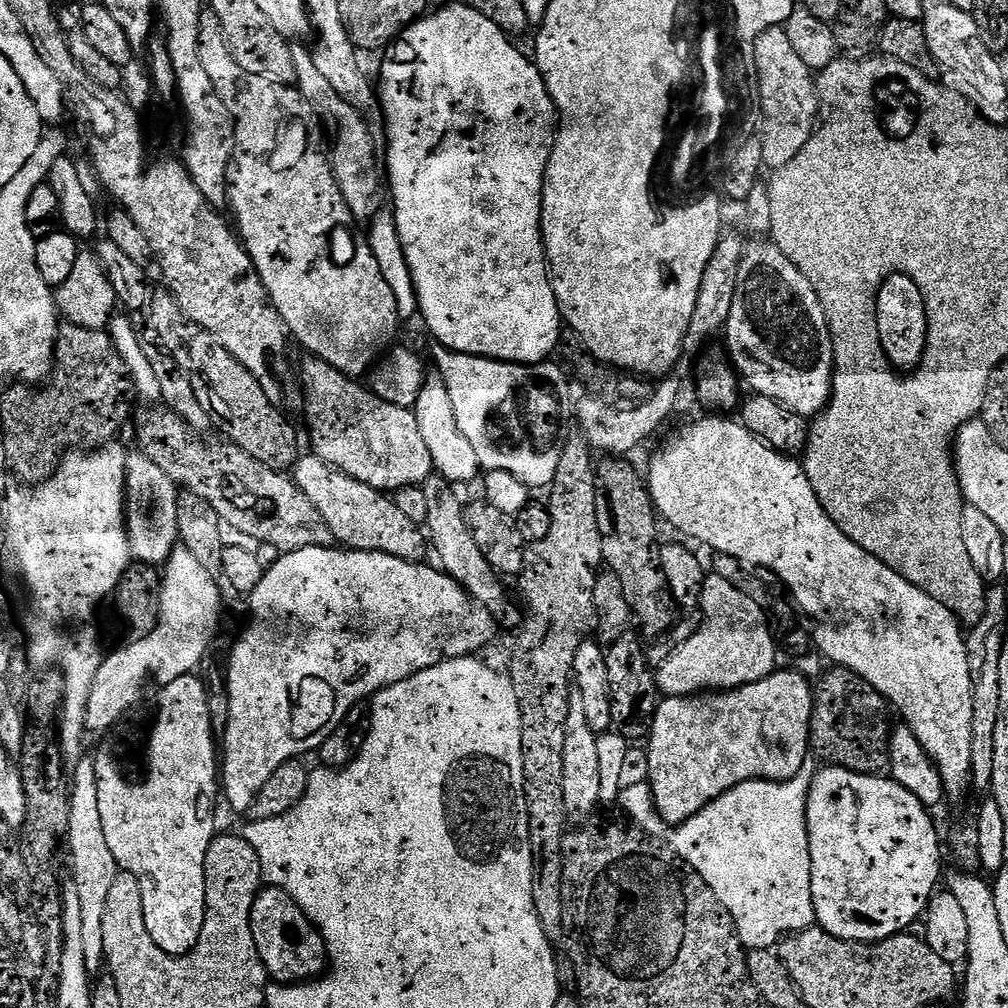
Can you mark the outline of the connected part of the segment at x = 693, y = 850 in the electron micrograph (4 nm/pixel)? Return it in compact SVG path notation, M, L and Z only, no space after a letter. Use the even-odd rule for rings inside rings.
M806 762L802 766L800 773L789 780L751 780L750 782L742 782L738 786L734 786L726 794L719 796L714 802L707 804L702 811L694 814L694 818L690 818L685 824L675 825L669 831L672 833L669 834L667 843L672 851L704 879L704 884L710 886L710 890L714 890L714 894L720 899L722 906L726 906L726 910L736 922L736 932L739 934L742 943L744 943L745 949L775 949L785 936L791 936L793 932L804 932L816 924L816 911L810 894L810 842L808 841L806 814L808 813L808 791L812 785L812 778L817 771L818 768L815 763Z

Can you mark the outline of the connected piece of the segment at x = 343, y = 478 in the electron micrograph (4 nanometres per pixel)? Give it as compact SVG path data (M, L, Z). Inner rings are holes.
M304 454L294 465L296 487L314 504L314 510L326 518L333 541L354 552L381 552L403 560L423 561L430 552L430 541L421 525L410 522L398 510L391 495L358 482L345 472L332 468L314 454ZM341 540L341 541L340 541Z

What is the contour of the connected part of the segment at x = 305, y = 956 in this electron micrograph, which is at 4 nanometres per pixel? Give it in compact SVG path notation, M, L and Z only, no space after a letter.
M261 887L254 898L250 914L250 930L254 934L254 946L262 958L269 977L277 984L303 984L324 975L329 967L328 951L320 931L306 918L294 898L282 888Z

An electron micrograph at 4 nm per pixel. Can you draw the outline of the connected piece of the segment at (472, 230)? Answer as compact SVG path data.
M467 2L460 4L448 4L445 8L440 8L429 11L427 14L415 20L409 28L405 28L395 40L392 41L390 47L383 53L384 61L380 64L380 84L378 80L378 99L380 107L383 108L384 127L386 129L386 147L388 146L388 166L386 162L386 184L392 187L392 204L396 225L398 226L398 238L402 242L402 250L406 254L406 262L410 266L410 274L412 281L416 287L416 303L418 305L419 319L424 319L426 327L432 331L432 336L436 339L435 343L441 348L447 348L450 352L461 352L467 356L485 356L487 360L501 360L507 364L542 364L549 359L548 356L556 348L556 343L560 340L560 328L562 329L562 321L560 319L560 311L558 310L558 302L554 298L554 290L552 289L552 277L548 270L548 258L544 254L544 235L540 233L540 215L542 214L542 194L544 193L544 171L548 165L548 154L554 139L554 129L558 124L558 113L555 104L552 103L552 96L548 92L548 87L544 81L544 75L536 69L535 63L531 59L528 60L511 44L509 33L504 32L498 26L494 26L494 22L490 22L490 18L486 18L482 14L478 14L478 10L474 10Z

